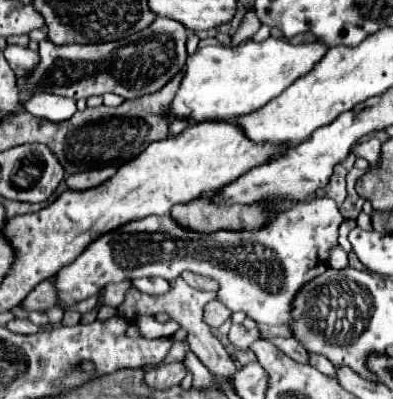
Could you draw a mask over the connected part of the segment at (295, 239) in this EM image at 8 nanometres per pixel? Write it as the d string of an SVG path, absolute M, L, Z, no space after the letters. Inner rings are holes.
M327 196L293 204L259 230L215 230L205 234L181 226L171 214L145 216L103 234L75 262L57 272L53 278L55 292L59 292L57 306L65 310L99 294L107 284L123 280L161 276L173 284L189 270L219 282L217 300L231 312L245 312L247 318L269 326L291 326L291 304L303 284L327 270L329 250L337 246L341 222L343 216L335 200Z

